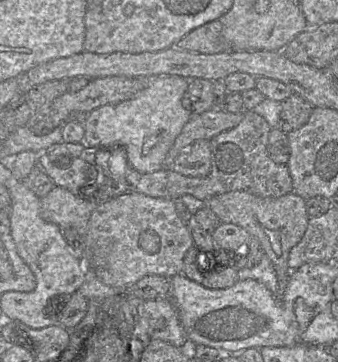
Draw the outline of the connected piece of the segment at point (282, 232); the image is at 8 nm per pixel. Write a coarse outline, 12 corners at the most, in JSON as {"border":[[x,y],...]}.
{"border":[[294,192],[263,198],[216,195],[207,206],[221,223],[256,238],[283,296],[288,257],[308,225],[306,200]]}

